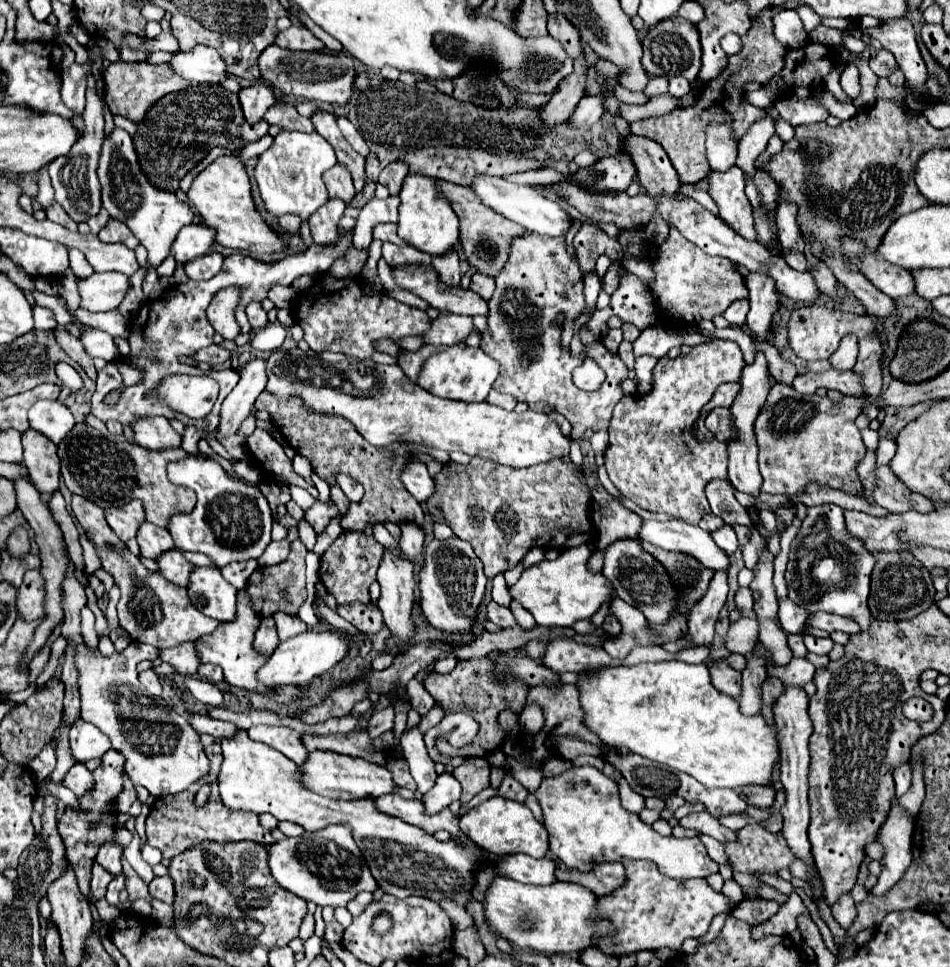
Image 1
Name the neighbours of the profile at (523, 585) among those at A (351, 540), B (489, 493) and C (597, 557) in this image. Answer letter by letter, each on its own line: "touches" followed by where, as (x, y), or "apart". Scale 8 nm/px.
A: apart
B: touches (577, 545)
C: touches (586, 564)

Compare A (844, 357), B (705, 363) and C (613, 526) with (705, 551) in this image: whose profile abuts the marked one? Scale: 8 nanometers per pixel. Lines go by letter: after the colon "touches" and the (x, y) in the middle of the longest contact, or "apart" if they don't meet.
A: apart
B: touches (686, 521)
C: touches (640, 530)

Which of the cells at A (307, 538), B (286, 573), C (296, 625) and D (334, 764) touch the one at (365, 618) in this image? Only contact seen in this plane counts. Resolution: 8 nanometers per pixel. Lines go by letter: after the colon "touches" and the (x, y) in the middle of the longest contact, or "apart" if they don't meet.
A: apart
B: apart
C: apart
D: apart

